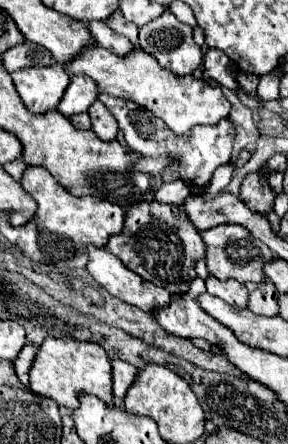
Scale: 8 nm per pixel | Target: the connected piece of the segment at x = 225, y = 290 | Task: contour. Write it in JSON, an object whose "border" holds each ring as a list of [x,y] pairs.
{"border":[[[210,276],[206,280],[206,292],[222,298],[224,302],[228,302],[234,308],[246,308],[248,306],[248,290],[244,284],[238,284],[236,280],[220,282],[218,278]]]}

